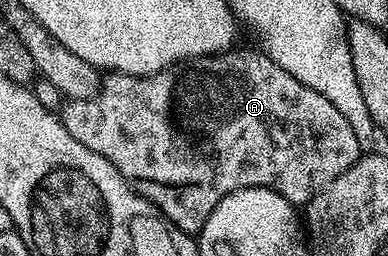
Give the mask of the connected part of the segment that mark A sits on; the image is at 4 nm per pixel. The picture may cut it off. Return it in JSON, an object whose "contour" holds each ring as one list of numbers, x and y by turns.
{"contour":[[235,49,211,54,205,61,189,59,177,64,175,68,169,67,152,73,148,77,109,72,103,78,95,97,90,97,85,101,69,100,68,106,65,104,58,113,66,131,70,131,70,135,74,135,74,139,78,139,78,143,82,143,82,147,90,147,90,151,102,155,102,159,109,161,123,175,130,188,139,197,146,198,148,202,156,206,183,233,199,234,200,230,204,228,206,219,210,219,214,207,218,207,218,203,222,203,222,199,226,199,226,195,239,189,272,189,278,195,286,198,291,205,307,206,308,200,317,191,331,183,338,175,342,175,342,171,349,169,362,156,358,138,354,136,354,127,350,127,350,123,346,123,342,111,338,111,338,107,334,107,334,103,330,103,330,99,326,99,326,95,318,95,318,91,298,83,298,79,294,79,294,75,282,71,282,67,278,67,278,63,274,63,263,52,251,53,248,49]]}

